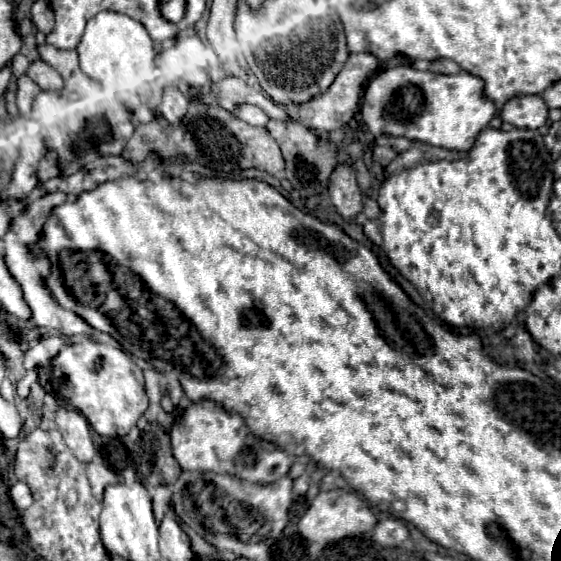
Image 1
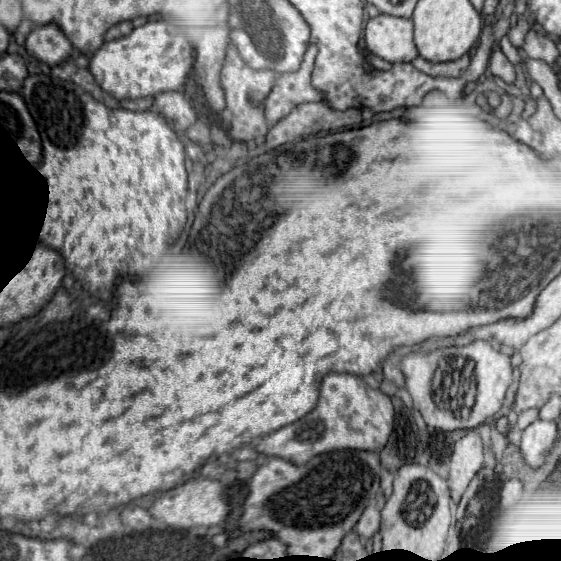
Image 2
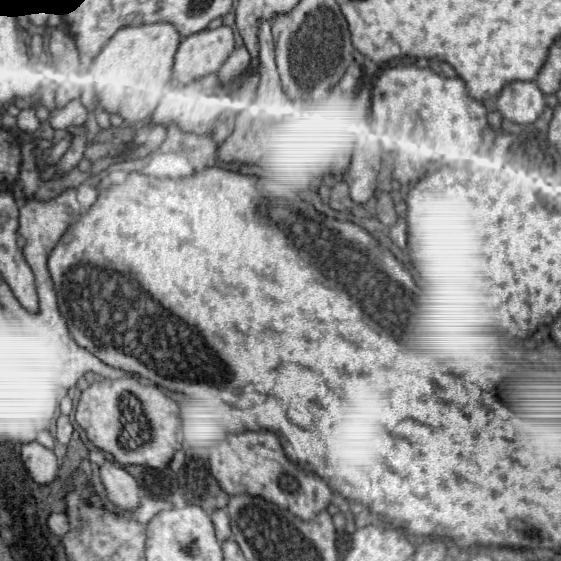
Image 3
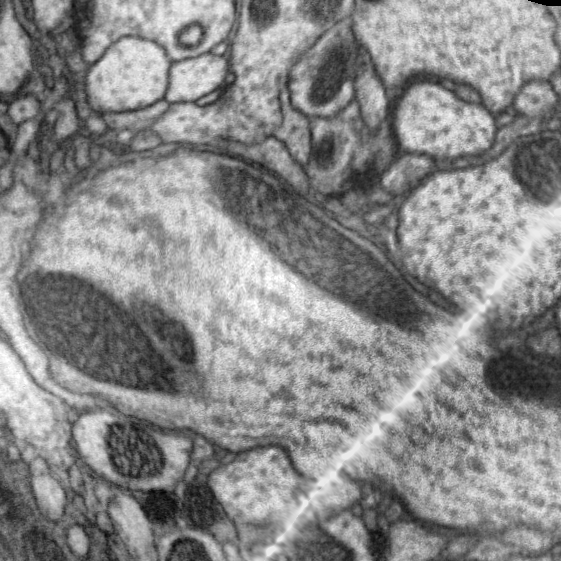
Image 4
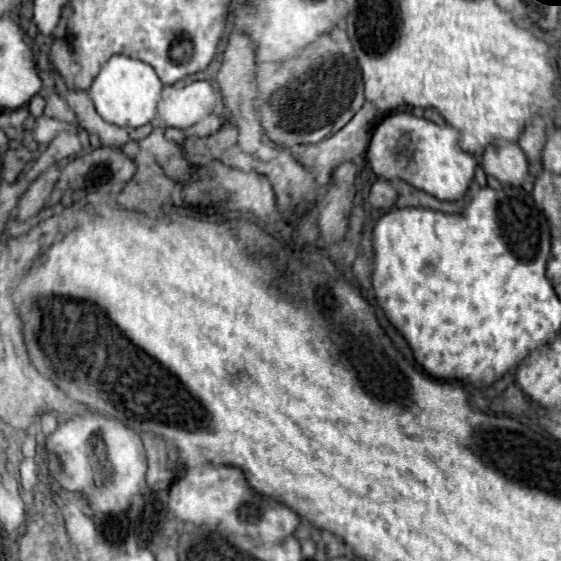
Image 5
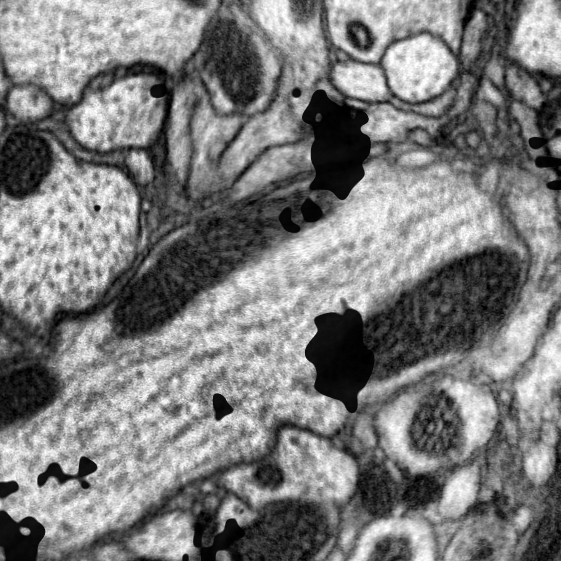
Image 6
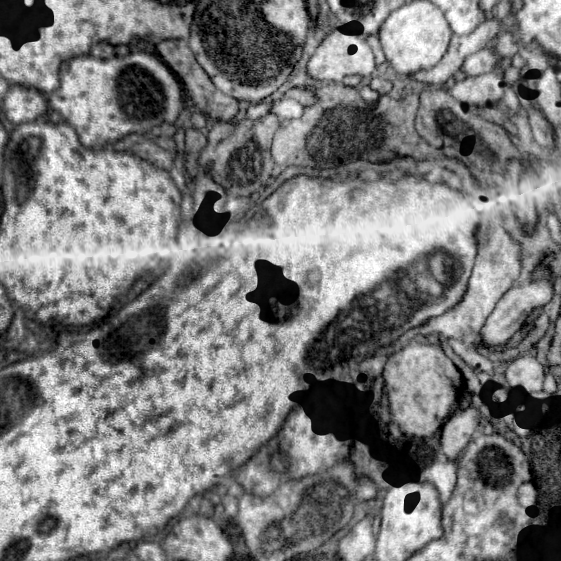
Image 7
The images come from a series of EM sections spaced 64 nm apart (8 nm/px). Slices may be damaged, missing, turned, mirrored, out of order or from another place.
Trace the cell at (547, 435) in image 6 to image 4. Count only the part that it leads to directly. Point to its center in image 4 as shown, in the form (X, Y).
(38, 466)

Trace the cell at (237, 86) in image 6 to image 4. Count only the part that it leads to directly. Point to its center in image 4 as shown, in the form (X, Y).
(324, 78)

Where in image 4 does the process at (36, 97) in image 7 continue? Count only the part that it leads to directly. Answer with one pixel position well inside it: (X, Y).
(537, 97)

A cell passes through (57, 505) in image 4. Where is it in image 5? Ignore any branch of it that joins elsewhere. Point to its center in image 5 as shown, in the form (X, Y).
(9, 508)

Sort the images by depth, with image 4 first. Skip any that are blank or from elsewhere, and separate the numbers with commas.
4, 2, 6, 3, 5, 1, 7

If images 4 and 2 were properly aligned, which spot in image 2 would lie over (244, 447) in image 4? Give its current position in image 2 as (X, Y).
(356, 371)

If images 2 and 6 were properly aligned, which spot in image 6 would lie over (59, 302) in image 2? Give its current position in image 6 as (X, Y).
(0, 345)

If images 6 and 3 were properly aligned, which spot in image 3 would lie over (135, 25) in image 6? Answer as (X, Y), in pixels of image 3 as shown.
(411, 19)

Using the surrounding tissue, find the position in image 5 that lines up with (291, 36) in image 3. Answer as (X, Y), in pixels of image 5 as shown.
(289, 92)

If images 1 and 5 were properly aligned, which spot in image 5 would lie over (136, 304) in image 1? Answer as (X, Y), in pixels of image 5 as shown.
(125, 364)

